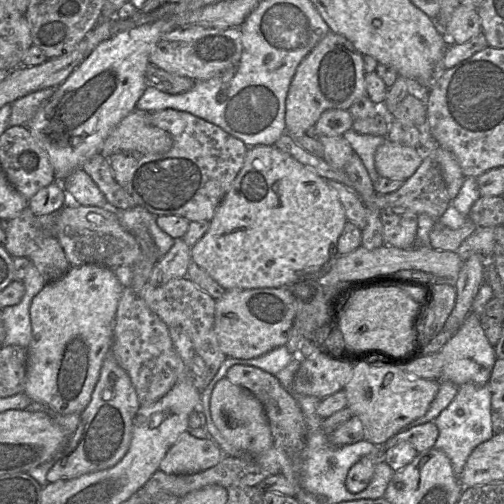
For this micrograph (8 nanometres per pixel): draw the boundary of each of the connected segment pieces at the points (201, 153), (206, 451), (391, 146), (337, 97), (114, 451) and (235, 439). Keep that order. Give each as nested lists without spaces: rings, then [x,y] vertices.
[[[164,109],[151,112],[150,123],[171,135],[172,148],[159,154],[120,152],[110,156],[108,160],[115,180],[131,195],[137,206],[145,208],[156,216],[177,215],[189,222],[211,221],[243,167],[248,147],[219,126],[184,111]]]
[[[189,431],[183,432],[162,459],[159,469],[167,474],[193,474],[217,465],[223,452],[214,440],[199,439]]]
[[[386,140],[375,153],[375,167],[379,175],[391,180],[406,181],[421,165],[421,149],[400,145]]]
[[[330,31],[299,64],[286,99],[286,133],[299,137],[310,133],[327,110],[348,110],[367,96],[364,56],[344,36]]]
[[[110,351],[102,363],[91,400],[80,414],[76,431],[48,471],[47,482],[70,480],[116,465],[129,449],[133,419],[139,408],[136,390],[128,373],[117,363]]]
[[[225,377],[213,388],[210,413],[222,436],[237,449],[259,455],[273,446],[271,429],[260,400],[250,390],[233,384]]]

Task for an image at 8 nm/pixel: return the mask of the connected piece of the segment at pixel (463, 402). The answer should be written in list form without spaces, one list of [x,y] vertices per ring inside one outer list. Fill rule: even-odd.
[[[489,382],[483,386],[473,383],[465,383],[458,387],[458,392],[452,402],[433,421],[439,430],[438,438],[434,447],[442,450],[450,459],[454,473],[459,477],[464,469],[465,463],[472,451],[481,443],[494,436],[491,420],[491,392]]]

